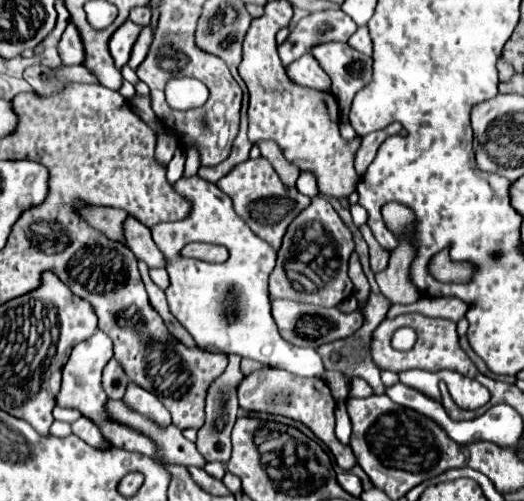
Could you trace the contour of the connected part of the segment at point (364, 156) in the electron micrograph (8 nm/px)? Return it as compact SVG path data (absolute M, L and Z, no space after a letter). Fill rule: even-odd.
M391 123L389 127L381 129L381 131L375 131L375 133L369 133L363 137L363 143L355 155L355 169L359 173L359 177L363 177L363 173L367 171L367 167L371 165L371 161L375 159L377 155L377 149L381 147L381 143L389 137L389 135L397 135L401 131L401 125L399 123Z

